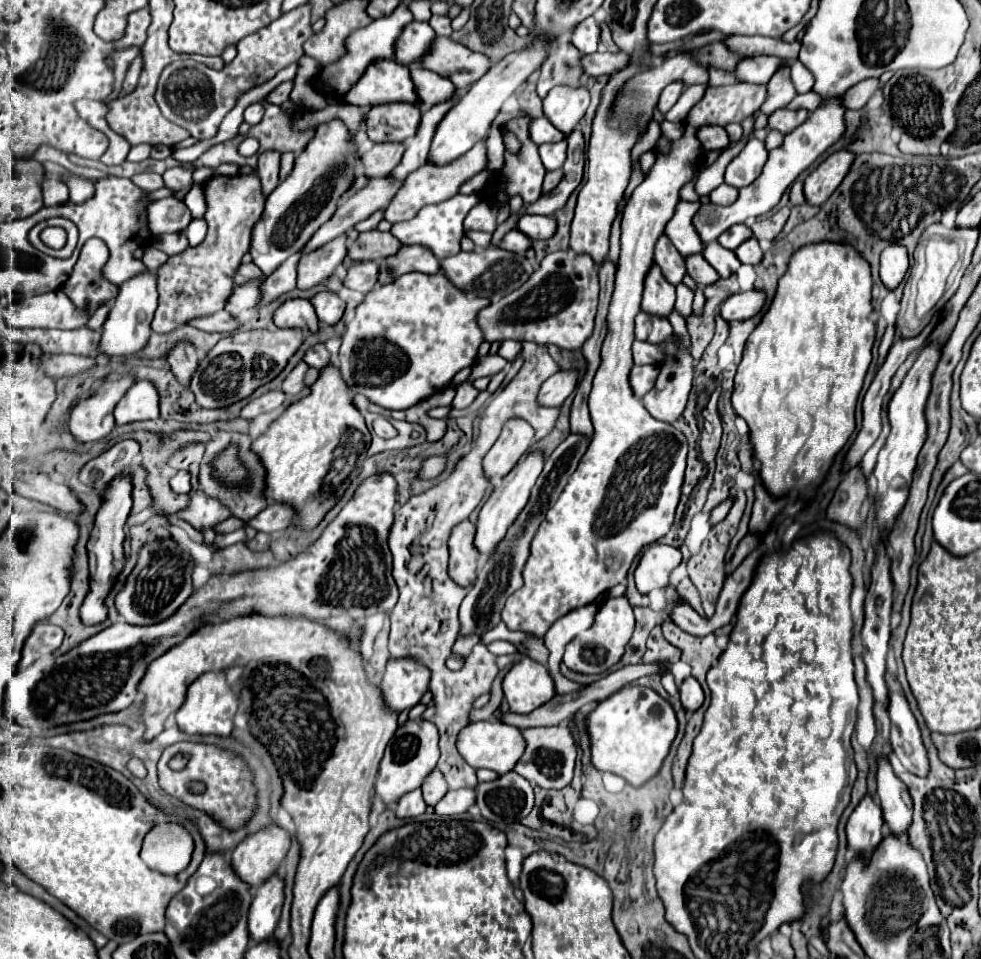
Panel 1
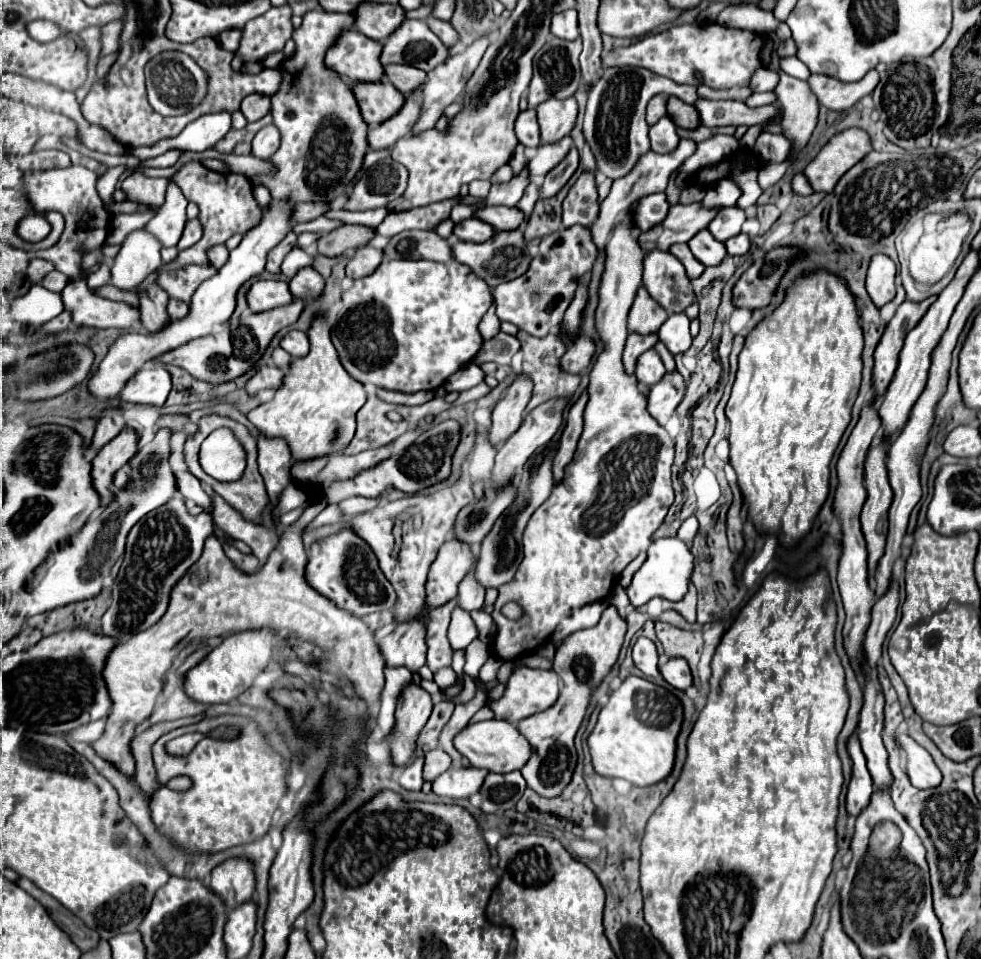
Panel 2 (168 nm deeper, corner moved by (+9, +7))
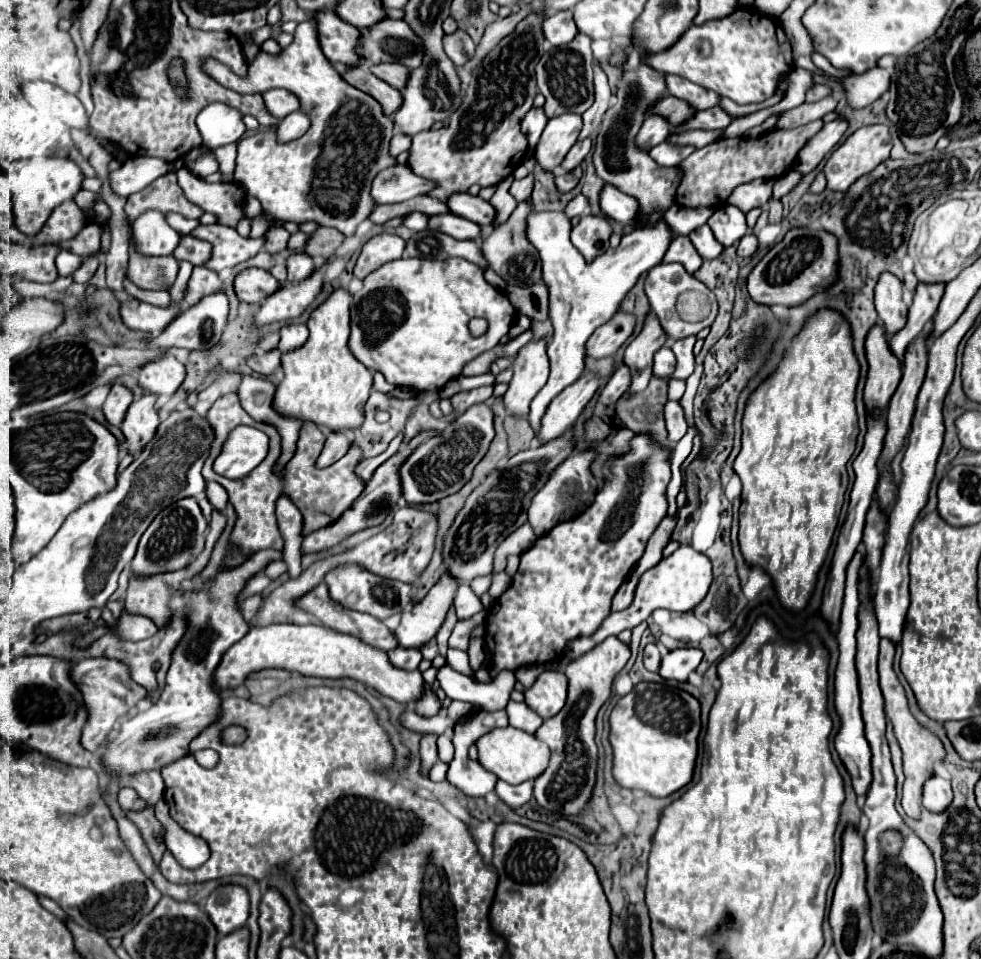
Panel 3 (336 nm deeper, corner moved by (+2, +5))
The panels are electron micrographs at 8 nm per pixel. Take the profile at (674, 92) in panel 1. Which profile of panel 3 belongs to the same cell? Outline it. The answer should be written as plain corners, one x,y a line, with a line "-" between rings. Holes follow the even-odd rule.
649,114
635,138
635,144
643,150
651,150
653,146
661,144
671,132
669,122
665,122
665,118
657,118
657,114

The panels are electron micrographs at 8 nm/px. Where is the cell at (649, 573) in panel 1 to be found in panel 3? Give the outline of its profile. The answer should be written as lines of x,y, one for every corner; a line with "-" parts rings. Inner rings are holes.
681,546
679,550
675,550
671,556
667,558
661,558
657,566
649,568
637,588
635,588
635,598
631,602
631,606
623,612
613,612
609,618
605,618
605,622
599,626
597,634
589,636
589,638
577,638
573,642
569,642
569,646
565,648
565,658
567,660
573,660
581,654
585,654
587,650
591,650
595,644
603,642
607,636
617,636
621,630
625,628
635,628
639,622
643,622
653,610
657,608
667,608
667,610
675,610
675,612
687,612
691,608
695,608
707,594
709,590
709,584
711,584
711,560
693,550
691,546

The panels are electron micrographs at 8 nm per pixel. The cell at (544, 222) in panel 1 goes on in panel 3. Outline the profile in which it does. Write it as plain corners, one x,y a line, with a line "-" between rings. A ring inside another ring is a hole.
467,192
451,196
447,206
453,214
459,214
459,216
463,216
479,226
493,226
495,216
497,216
495,208
489,202
481,200
479,196
471,196

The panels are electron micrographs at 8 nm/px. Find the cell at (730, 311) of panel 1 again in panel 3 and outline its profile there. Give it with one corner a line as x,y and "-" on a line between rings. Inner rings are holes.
795,228
775,244
747,278
749,296
765,306
799,306
837,280
837,238
825,230

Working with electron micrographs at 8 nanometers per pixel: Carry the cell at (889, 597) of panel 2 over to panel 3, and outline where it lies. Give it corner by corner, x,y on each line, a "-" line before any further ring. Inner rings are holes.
881,638
881,650
879,650
879,678
881,678
881,692
885,698
885,714
887,718
893,722
893,730
895,736
899,740
899,746
903,750
903,770
905,770
905,784
903,784
903,808
907,812
907,816
911,818
919,818
921,812
921,790
925,780
933,774
933,764
935,760
943,760
945,758
945,750
943,744
939,742
939,738
935,734
931,734
927,728
923,728
913,714
909,712
907,706
907,696
905,690
897,678
897,674
893,672
893,656
895,656
895,644
889,642
887,638

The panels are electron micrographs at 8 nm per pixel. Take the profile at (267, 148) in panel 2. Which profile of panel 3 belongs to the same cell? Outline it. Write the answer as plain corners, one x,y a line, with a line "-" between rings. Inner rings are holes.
293,112
289,116
285,116
279,124
277,124
277,142
279,144
287,144
299,136
303,136
309,128
309,118
303,112

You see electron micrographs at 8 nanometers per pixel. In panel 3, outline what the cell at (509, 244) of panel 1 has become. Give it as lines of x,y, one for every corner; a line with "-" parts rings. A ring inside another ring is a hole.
441,214
429,218
429,228
445,232
457,240
477,240
481,236
481,226
473,224
471,220
465,220
457,214

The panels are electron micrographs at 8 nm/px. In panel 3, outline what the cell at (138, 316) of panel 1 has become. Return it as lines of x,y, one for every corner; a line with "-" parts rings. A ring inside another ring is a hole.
157,210
141,214
133,224
133,248
145,256
173,254
179,246
179,234
165,222
165,216

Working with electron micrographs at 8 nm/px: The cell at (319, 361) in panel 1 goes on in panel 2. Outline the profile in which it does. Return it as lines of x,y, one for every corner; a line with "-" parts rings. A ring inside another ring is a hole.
290,330
282,340
280,340
280,346
292,356
292,358
296,358
296,356
304,356
304,352
308,352
308,346
310,342
308,342
308,336
304,334
304,332
300,332
300,330

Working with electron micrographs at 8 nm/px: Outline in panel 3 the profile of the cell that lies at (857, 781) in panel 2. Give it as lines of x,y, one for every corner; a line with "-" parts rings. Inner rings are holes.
855,552
849,568
847,568
847,586
845,586
845,600
843,600
843,612
841,612
841,622
839,622
839,664
835,670
835,708
841,716
841,730
835,736
835,750
839,758
843,760
851,780
855,794
863,798
869,792
869,782
871,782
871,750
865,738
865,726
861,718
861,702
859,702
859,682
857,682
857,670
855,670
855,632
857,632
857,610
859,610
859,592
857,592
857,572
861,568
861,552

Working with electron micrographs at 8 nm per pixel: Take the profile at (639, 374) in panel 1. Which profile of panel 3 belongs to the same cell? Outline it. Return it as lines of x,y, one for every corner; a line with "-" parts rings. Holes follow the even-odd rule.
663,346
657,354
655,354
655,364
653,364
653,374
657,378
663,378
663,380
669,380
669,374
673,374
675,370
675,356
673,352

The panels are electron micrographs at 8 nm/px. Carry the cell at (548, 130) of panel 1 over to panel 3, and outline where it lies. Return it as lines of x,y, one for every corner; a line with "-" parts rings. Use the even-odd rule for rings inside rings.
531,108
531,110
525,114
525,118
523,118
523,122
521,122
521,130
523,130
523,134
527,136
531,150
537,146
539,136
541,136
541,130
545,128
545,124
547,124
547,116
545,116
543,108

